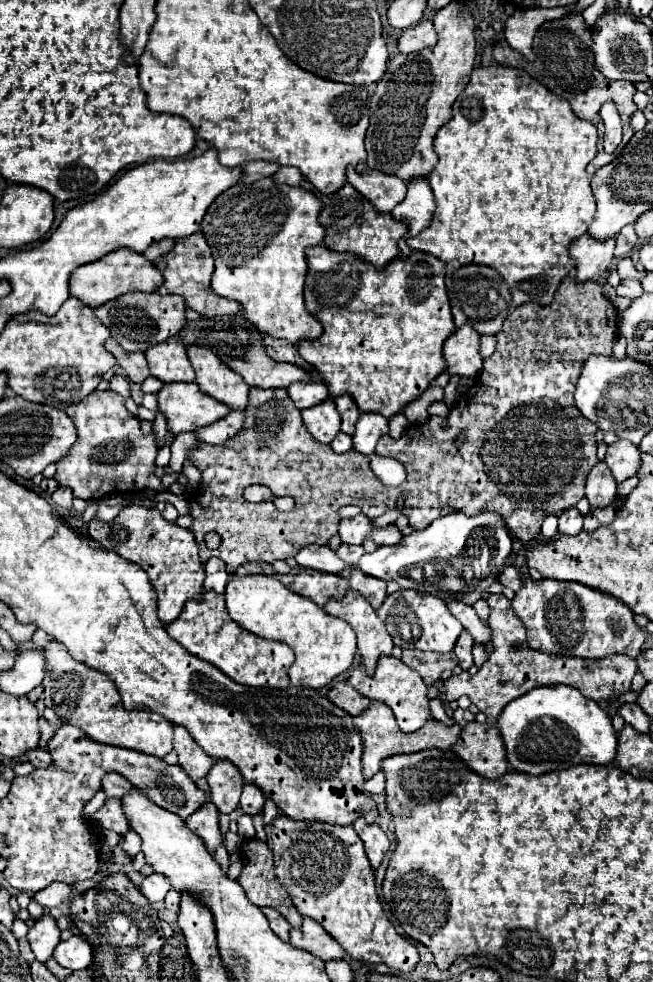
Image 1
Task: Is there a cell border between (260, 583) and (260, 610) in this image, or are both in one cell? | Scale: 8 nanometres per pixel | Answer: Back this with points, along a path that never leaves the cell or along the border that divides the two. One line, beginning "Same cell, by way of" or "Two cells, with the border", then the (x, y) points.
Same cell, by way of (257, 597)

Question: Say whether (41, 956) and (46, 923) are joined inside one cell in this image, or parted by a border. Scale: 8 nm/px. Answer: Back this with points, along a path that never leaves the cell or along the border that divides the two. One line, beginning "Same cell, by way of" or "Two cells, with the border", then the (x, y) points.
Same cell, by way of (43, 947)

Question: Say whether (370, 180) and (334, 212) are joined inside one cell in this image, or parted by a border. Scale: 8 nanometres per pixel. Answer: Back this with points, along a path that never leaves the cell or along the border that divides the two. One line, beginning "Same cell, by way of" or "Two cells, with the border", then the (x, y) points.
Two cells, with the border (347, 183), (350, 183), (360, 194), (368, 198), (373, 204), (373, 209), (377, 210), (377, 213), (391, 213)

